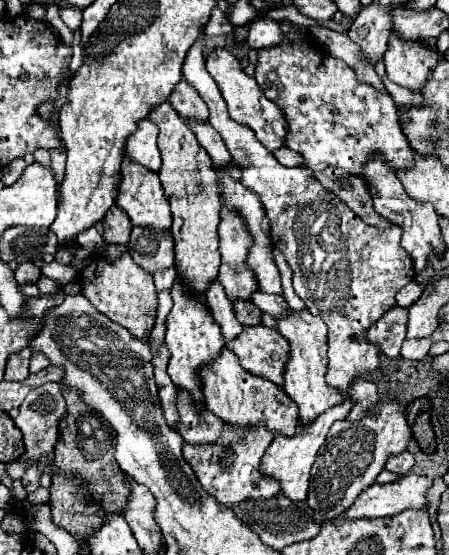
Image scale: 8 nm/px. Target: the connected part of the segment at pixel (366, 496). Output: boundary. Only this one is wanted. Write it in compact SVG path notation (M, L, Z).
M403 475L387 485L371 485L363 489L351 507L343 511L347 519L363 519L363 517L387 517L407 507L427 507L425 491L431 485L429 477L423 475Z

